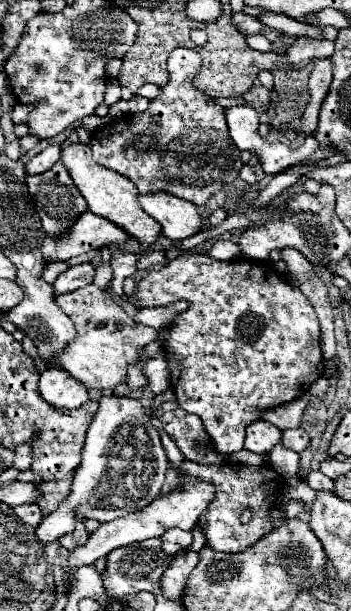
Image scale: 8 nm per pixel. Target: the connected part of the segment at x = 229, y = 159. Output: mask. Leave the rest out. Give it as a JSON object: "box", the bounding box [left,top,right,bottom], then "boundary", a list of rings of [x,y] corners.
{"box":[88,47,242,205],"boundary":[[[178,47],[168,57],[168,83],[144,113],[108,123],[88,141],[94,161],[128,177],[140,193],[168,191],[176,197],[204,205],[210,195],[232,185],[242,169],[238,147],[226,131],[224,107],[194,87],[202,57],[196,49]]]}

